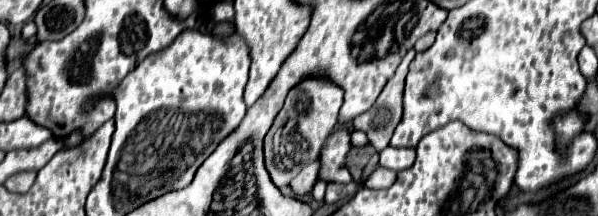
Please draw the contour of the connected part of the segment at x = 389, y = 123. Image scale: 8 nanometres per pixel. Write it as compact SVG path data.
M401 63L393 79L385 85L385 91L377 97L375 105L357 117L355 129L365 131L369 143L381 151L389 145L391 135L403 115L403 92L409 63Z

